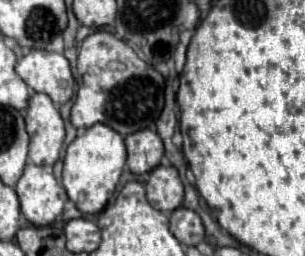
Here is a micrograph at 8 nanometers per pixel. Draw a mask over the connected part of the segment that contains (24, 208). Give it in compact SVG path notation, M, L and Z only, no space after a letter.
M34 163L26 165L20 181L16 183L16 193L22 215L36 227L52 225L68 199L52 171Z

